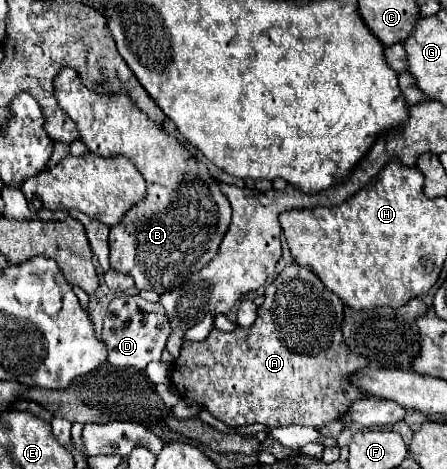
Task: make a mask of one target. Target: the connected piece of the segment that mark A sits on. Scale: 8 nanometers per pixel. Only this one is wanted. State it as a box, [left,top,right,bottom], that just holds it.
[171,263,371,429]

